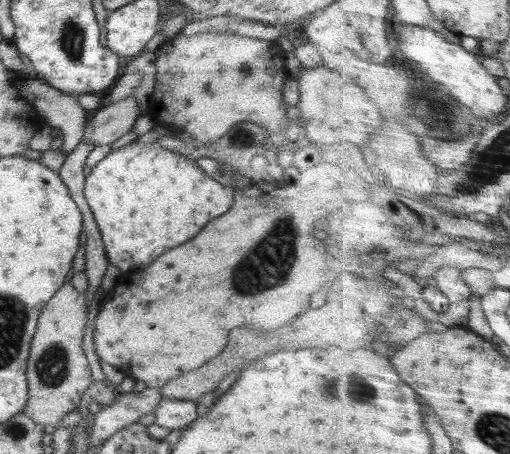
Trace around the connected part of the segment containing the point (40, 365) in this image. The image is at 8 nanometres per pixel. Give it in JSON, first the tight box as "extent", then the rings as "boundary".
{"extent":[22,282,93,428],"boundary":[[[72,282],[62,284],[38,317],[26,370],[28,401],[22,413],[42,427],[50,425],[57,428],[67,413],[79,409],[82,396],[93,381],[82,348],[86,327],[86,294],[77,291]]]}

